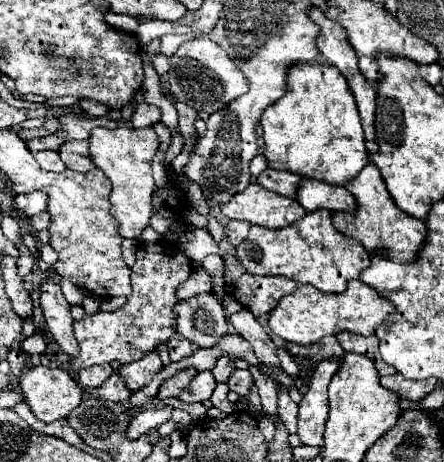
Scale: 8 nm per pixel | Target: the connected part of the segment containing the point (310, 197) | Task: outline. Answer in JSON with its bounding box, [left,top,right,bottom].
[297,179,355,211]

